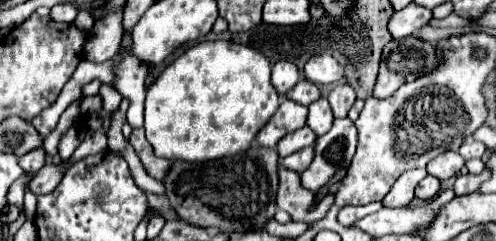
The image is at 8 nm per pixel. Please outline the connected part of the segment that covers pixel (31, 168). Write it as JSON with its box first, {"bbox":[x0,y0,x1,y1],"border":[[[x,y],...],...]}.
{"bbox":[20,147,46,173],"border":[[[38,147],[36,151],[30,151],[26,155],[20,157],[20,167],[26,171],[26,173],[36,173],[44,167],[46,163],[46,151],[42,147]]]}

